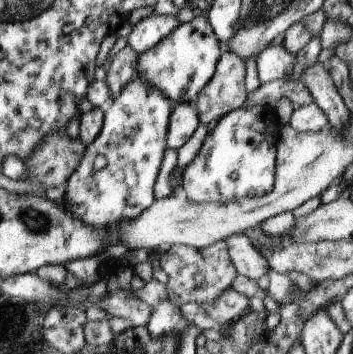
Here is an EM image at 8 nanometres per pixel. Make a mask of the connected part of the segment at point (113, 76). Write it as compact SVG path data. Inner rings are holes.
M127 45L113 57L105 79L111 94L115 97L138 71L138 54Z

